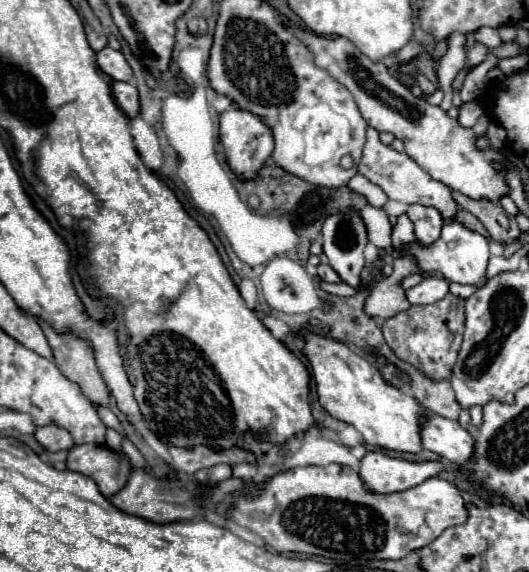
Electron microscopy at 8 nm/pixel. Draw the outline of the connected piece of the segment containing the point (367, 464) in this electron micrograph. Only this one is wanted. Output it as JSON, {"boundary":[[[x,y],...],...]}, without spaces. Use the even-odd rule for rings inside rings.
{"boundary":[[[369,452],[363,456],[359,476],[369,492],[391,494],[409,490],[443,470],[439,462],[407,462],[389,458],[381,452]]]}

